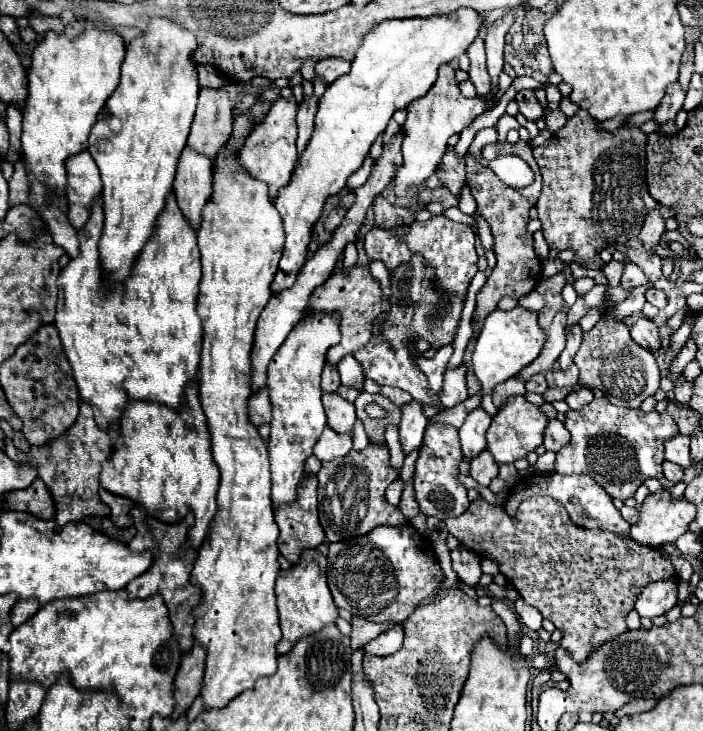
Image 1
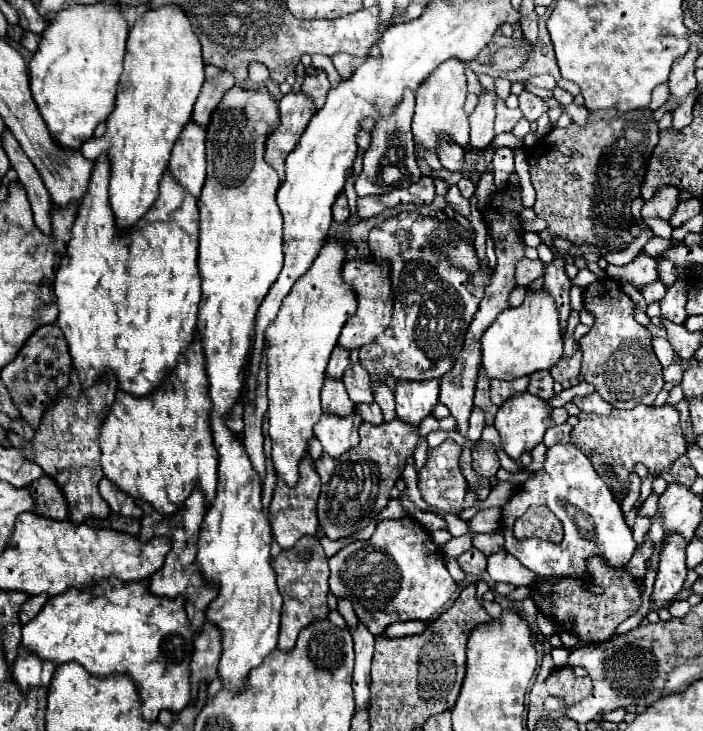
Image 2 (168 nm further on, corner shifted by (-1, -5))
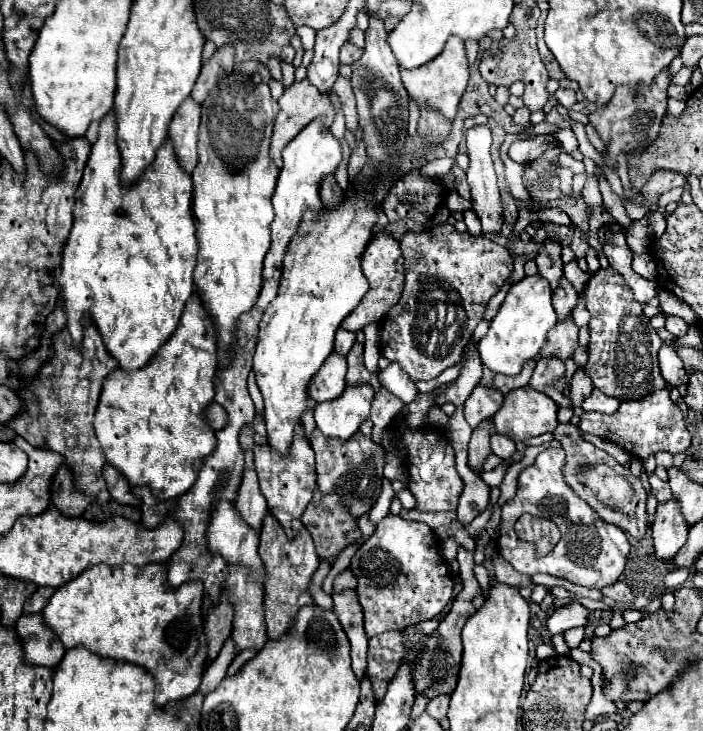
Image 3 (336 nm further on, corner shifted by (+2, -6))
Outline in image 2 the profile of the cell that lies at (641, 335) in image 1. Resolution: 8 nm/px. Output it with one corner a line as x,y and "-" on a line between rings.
654,338
652,346
654,346
654,352
656,352
656,356
658,356
658,360
660,360
660,364
664,368
668,368
672,362
678,360
672,346
670,346
670,342
666,338

